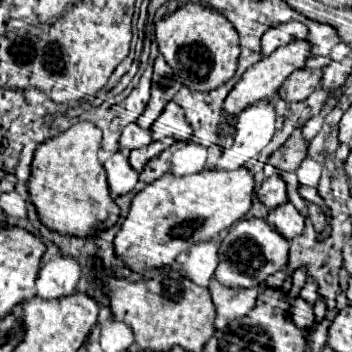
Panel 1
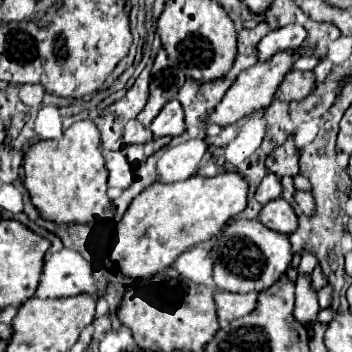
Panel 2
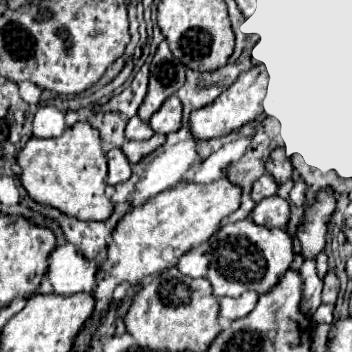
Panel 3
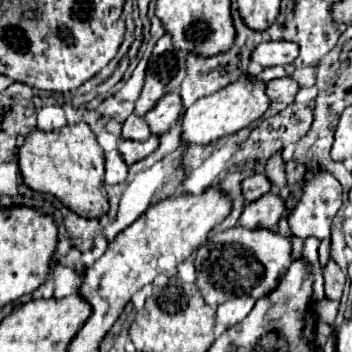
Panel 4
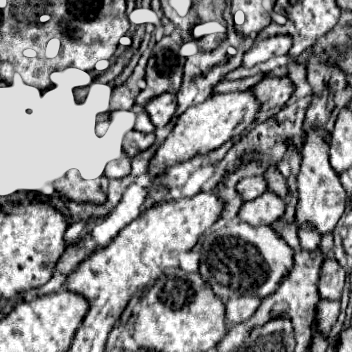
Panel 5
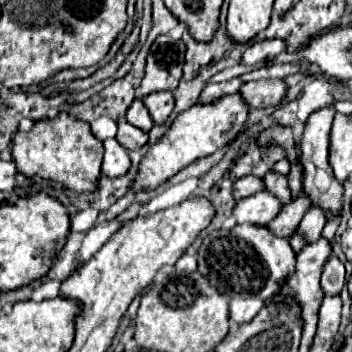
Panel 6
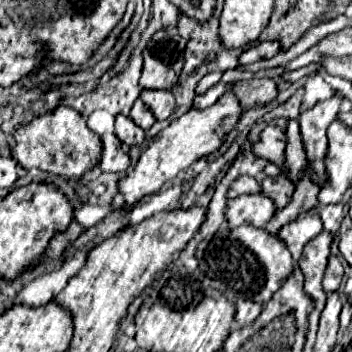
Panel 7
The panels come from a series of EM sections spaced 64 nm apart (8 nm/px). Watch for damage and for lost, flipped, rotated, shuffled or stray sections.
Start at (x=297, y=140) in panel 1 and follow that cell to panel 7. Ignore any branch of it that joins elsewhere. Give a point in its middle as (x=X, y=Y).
(x=281, y=189)

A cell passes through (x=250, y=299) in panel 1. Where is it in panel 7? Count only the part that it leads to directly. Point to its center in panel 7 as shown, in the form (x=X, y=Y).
(x=246, y=312)

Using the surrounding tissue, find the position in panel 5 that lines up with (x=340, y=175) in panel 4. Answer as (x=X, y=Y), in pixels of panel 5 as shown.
(x=341, y=179)

